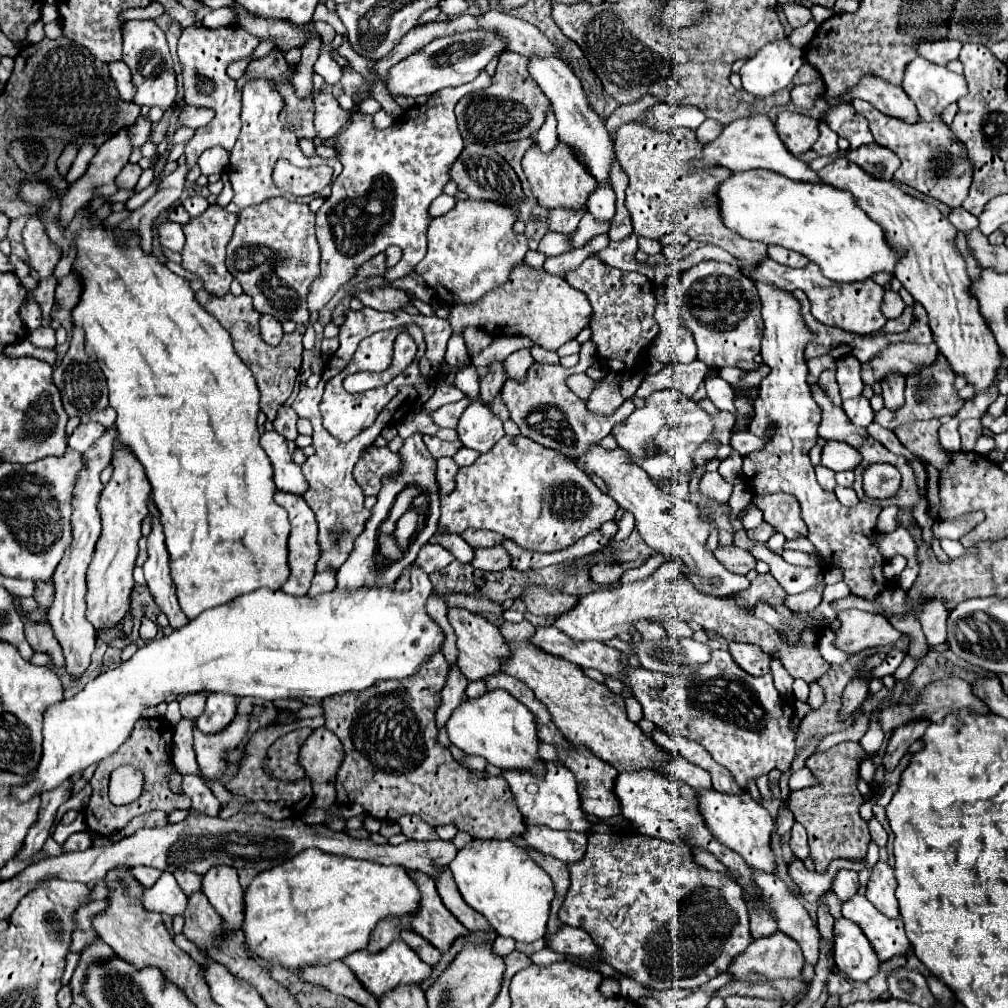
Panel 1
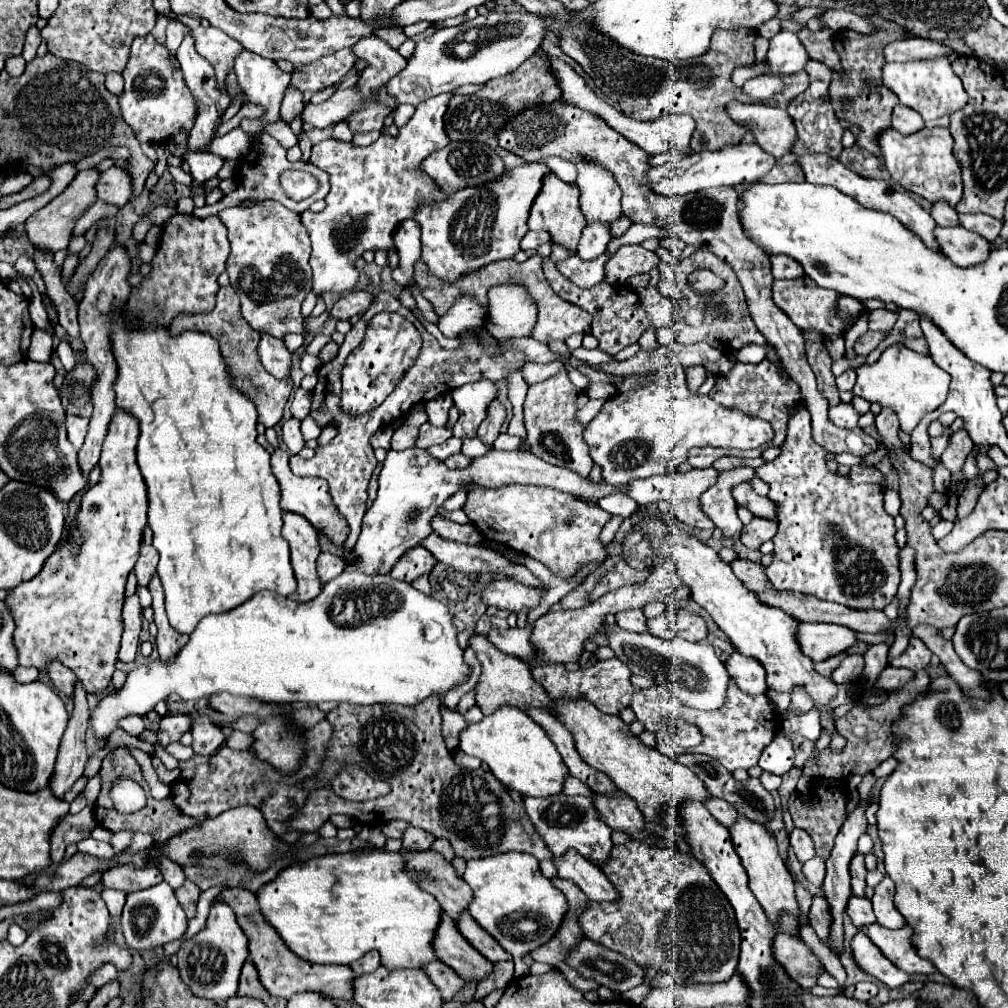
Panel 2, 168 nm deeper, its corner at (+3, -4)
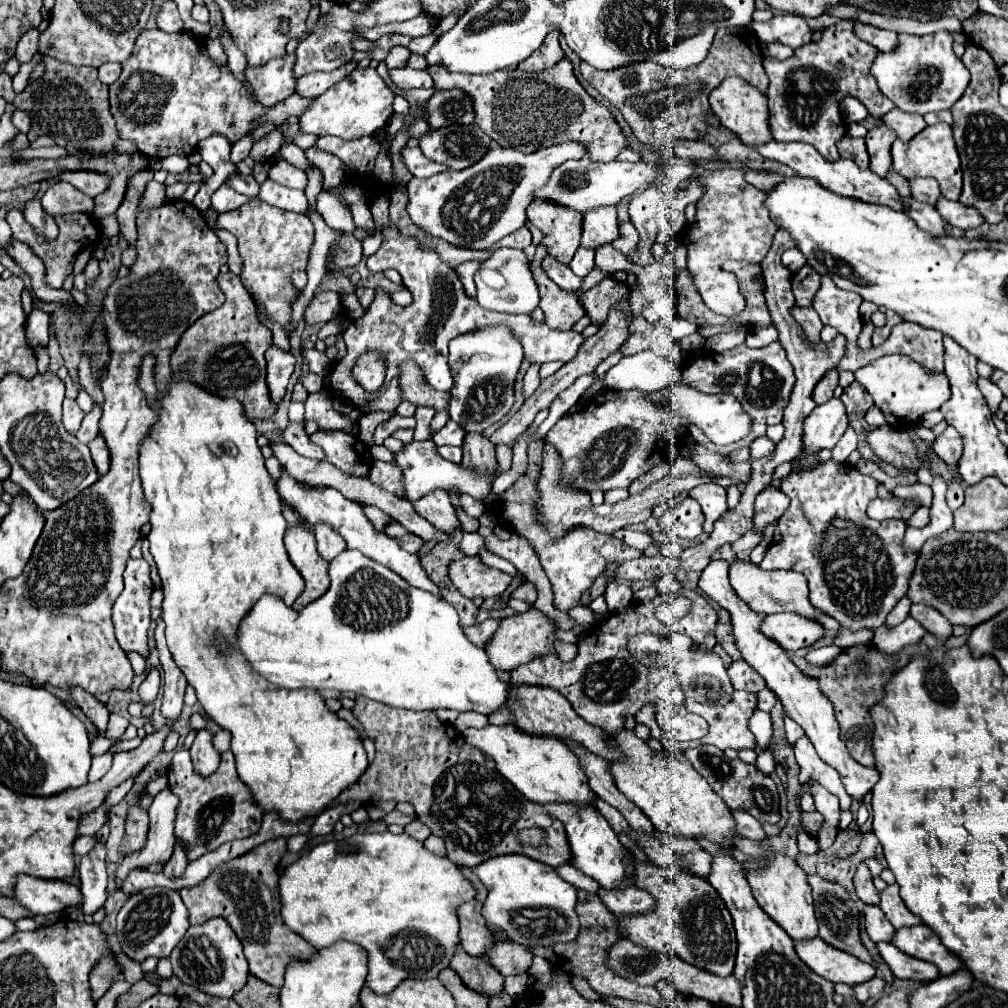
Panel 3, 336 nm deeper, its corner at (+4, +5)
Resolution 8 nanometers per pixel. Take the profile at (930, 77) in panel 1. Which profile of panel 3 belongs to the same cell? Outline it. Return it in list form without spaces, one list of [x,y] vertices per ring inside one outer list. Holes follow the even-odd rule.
[[[946,30],[930,36],[900,34],[894,52],[880,52],[876,56],[872,74],[884,96],[888,96],[900,110],[916,114],[952,108],[970,82],[970,72],[952,52],[952,38]]]

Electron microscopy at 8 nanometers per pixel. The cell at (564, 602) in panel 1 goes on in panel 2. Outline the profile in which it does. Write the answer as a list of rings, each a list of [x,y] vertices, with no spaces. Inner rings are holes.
[[[513,579],[491,581],[485,587],[485,591],[481,593],[481,601],[485,605],[493,605],[497,609],[507,609],[507,611],[515,611],[515,613],[521,609],[537,607],[541,597],[543,597],[543,591],[525,587],[521,583],[515,583]]]

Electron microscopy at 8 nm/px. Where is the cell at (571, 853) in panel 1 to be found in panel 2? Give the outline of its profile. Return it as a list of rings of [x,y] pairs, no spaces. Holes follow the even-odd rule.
[[[569,851],[569,855],[561,857],[561,859],[553,859],[559,871],[559,877],[563,879],[571,879],[573,883],[579,885],[581,891],[585,891],[585,895],[591,901],[617,901],[621,899],[619,891],[613,887],[613,883],[605,877],[605,873],[599,867],[593,867],[593,863],[589,863],[587,859],[581,859],[581,855],[577,855],[575,851]]]

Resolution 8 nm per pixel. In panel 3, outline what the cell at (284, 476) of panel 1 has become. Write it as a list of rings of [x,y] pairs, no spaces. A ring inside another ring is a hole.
[[[284,466],[280,468],[282,470],[282,476],[278,478],[276,482],[276,488],[278,488],[278,494],[280,498],[292,506],[302,518],[306,518],[310,524],[320,524],[320,522],[326,522],[330,524],[348,544],[350,550],[360,550],[362,554],[366,554],[368,558],[388,566],[390,570],[394,570],[396,574],[400,574],[404,580],[408,580],[412,586],[416,588],[422,588],[426,592],[434,592],[434,594],[440,594],[438,592],[438,586],[430,582],[430,578],[426,576],[426,572],[422,570],[420,566],[420,558],[416,554],[408,554],[404,552],[396,540],[392,540],[390,536],[386,536],[384,532],[374,532],[372,528],[372,522],[368,522],[368,518],[364,516],[362,512],[362,506],[358,506],[356,502],[344,498],[336,488],[328,488],[328,486],[310,486],[310,484],[304,484],[296,478],[292,478],[288,474],[288,470],[284,470]]]

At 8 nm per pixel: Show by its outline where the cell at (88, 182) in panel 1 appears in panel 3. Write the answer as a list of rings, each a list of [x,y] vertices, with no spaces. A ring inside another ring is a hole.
[[[54,182],[42,196],[42,208],[54,218],[68,212],[92,212],[94,198],[88,198],[68,182]]]

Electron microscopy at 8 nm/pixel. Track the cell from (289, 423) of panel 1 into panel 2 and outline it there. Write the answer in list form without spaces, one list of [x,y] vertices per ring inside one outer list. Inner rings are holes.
[[[299,419],[285,421],[281,437],[283,437],[291,455],[297,455],[305,447],[305,441],[303,441],[303,435],[301,435],[301,429],[299,429]]]

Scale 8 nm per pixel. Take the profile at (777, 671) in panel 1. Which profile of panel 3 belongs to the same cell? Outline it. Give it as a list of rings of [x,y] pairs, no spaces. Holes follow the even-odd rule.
[[[710,560],[708,566],[700,574],[698,588],[706,596],[710,596],[714,602],[718,602],[724,610],[730,612],[736,648],[740,650],[742,658],[766,680],[768,688],[776,692],[786,714],[804,728],[804,732],[812,740],[818,756],[826,764],[830,764],[832,768],[838,770],[838,774],[846,786],[846,792],[852,798],[864,798],[866,792],[870,792],[874,788],[874,784],[878,782],[878,778],[880,778],[878,770],[874,766],[872,768],[860,766],[848,754],[844,742],[840,740],[840,724],[836,722],[832,704],[828,702],[828,698],[824,698],[824,694],[820,694],[820,682],[816,682],[816,678],[808,678],[806,674],[800,674],[800,668],[792,662],[790,654],[782,646],[776,646],[776,642],[772,642],[772,638],[760,634],[760,622],[764,620],[764,616],[756,614],[754,610],[748,610],[748,604],[744,600],[740,600],[740,596],[732,590],[732,586],[728,582],[728,562],[726,560]]]

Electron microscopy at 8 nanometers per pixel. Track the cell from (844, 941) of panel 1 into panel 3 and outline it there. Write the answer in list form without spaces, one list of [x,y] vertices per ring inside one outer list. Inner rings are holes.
[[[876,942],[876,948],[878,948],[882,960],[890,966],[890,970],[896,978],[928,982],[928,980],[934,980],[934,978],[940,976],[938,968],[934,964],[912,958],[912,956],[900,952],[896,946],[892,946],[888,942]]]

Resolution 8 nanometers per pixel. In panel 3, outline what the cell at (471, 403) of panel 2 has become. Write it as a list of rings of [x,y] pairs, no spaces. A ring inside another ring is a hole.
[[[504,326],[476,330],[476,332],[468,332],[468,334],[462,334],[462,336],[454,338],[450,342],[450,356],[448,356],[448,364],[450,364],[452,376],[454,376],[454,386],[450,390],[452,398],[450,398],[450,406],[448,406],[448,412],[450,412],[452,420],[458,422],[466,432],[482,432],[490,424],[494,424],[502,416],[506,416],[508,410],[514,404],[514,378],[516,378],[516,372],[518,372],[520,362],[522,362],[522,346],[510,334],[510,330],[504,328]],[[478,390],[484,390],[486,402],[480,402],[476,398],[476,392]]]

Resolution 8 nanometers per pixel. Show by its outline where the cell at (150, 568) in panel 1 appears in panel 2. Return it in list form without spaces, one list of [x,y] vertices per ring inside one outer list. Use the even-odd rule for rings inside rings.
[[[157,575],[149,583],[149,591],[153,595],[153,605],[151,607],[155,611],[155,625],[157,625],[155,645],[157,645],[161,661],[167,663],[187,645],[189,637],[173,631],[173,627],[169,627],[169,621],[167,621],[167,615],[165,615],[165,595],[163,595],[163,587],[161,587],[161,581],[159,581]]]

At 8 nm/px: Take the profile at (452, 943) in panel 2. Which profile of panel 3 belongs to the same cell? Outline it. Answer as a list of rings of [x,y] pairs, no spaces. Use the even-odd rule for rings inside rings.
[[[462,944],[456,946],[456,954],[452,956],[450,968],[456,970],[456,974],[462,978],[462,982],[486,996],[494,996],[502,990],[504,976],[486,960],[486,958],[476,958],[470,956]]]

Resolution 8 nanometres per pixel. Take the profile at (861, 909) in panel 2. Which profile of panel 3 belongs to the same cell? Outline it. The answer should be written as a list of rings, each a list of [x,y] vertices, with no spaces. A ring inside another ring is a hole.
[[[874,904],[864,906],[864,926],[866,926],[866,932],[872,942],[880,942],[880,940],[890,942],[890,938],[894,934],[894,926],[886,920],[880,906],[874,906]]]

